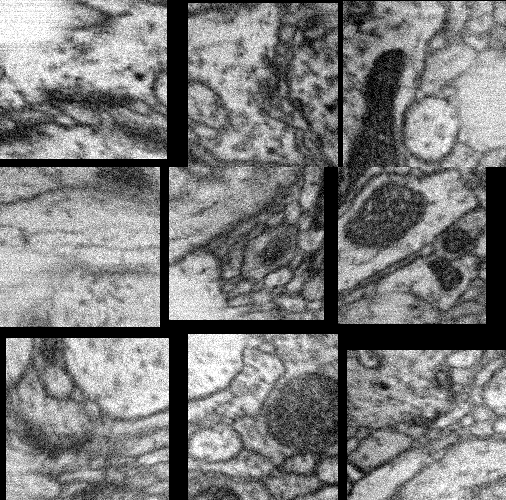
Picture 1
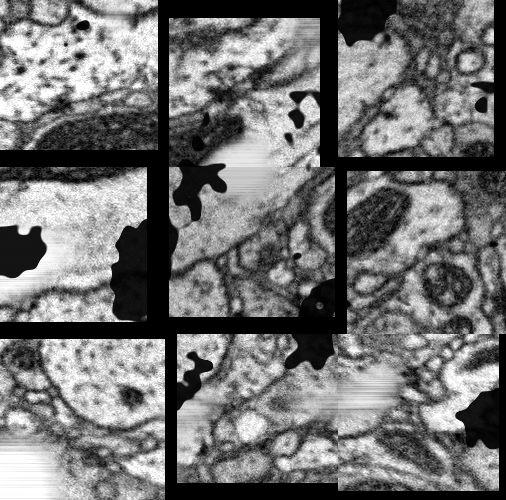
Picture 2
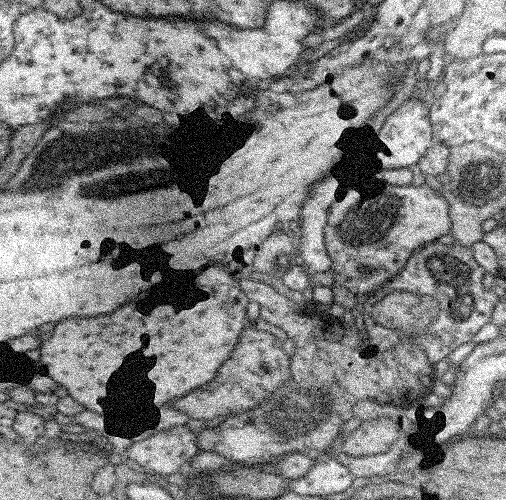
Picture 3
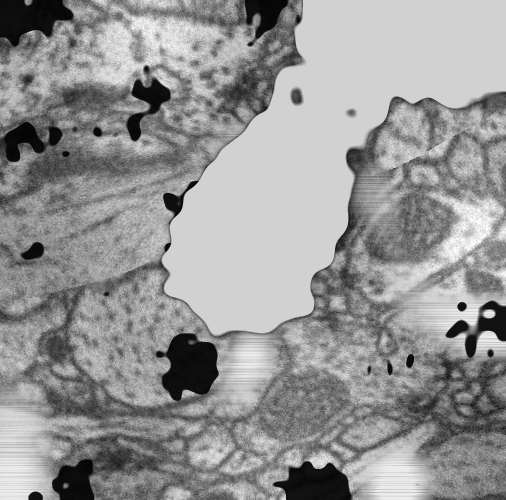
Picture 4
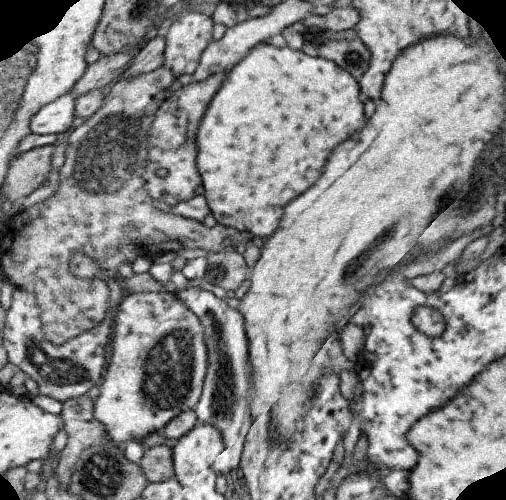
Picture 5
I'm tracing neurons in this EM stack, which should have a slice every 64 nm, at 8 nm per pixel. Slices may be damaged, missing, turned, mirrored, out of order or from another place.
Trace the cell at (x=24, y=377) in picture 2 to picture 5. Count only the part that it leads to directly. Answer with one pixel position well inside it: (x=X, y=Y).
(x=352, y=55)

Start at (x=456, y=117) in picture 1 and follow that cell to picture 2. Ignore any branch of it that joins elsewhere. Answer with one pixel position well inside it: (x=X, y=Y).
(x=403, y=122)

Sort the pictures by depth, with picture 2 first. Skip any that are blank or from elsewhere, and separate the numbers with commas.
2, 3, 5, 4, 1

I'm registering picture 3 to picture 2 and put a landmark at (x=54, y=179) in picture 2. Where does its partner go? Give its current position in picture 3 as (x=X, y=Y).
(x=65, y=195)

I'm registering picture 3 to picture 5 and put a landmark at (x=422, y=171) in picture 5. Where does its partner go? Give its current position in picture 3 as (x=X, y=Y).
(x=51, y=223)

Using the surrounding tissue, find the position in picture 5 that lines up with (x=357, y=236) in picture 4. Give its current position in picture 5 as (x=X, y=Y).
(x=197, y=335)

